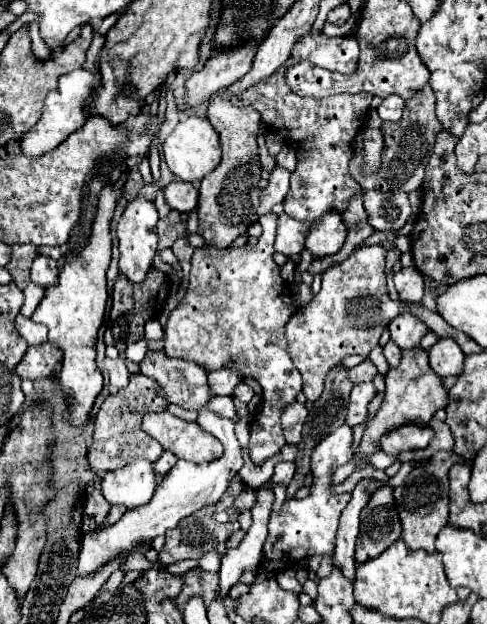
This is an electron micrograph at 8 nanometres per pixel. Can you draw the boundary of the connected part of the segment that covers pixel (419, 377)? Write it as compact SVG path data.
M411 349L411 351L403 351L403 359L401 365L395 369L389 369L387 377L385 377L385 399L381 409L377 411L375 419L369 421L361 445L359 445L359 453L355 457L361 455L371 455L375 451L379 451L379 439L383 433L397 429L401 425L409 425L415 419L421 423L429 423L429 419L435 415L437 409L445 409L445 405L449 403L449 393L443 387L443 379L437 377L437 373L433 373L433 369L429 369L429 359L427 359L427 351L423 349Z

